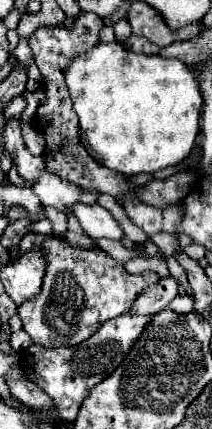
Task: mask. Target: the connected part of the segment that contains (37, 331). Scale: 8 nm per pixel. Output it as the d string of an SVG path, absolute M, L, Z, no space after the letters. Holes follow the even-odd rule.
M27 233L21 239L21 251L39 243L47 257L47 275L43 279L43 289L39 297L29 299L27 303L17 307L17 315L23 321L23 329L31 335L33 343L41 347L55 345L79 345L89 339L93 331L107 319L113 319L121 313L127 313L135 303L135 297L143 293L149 285L155 285L161 277L155 271L143 271L131 275L125 271L121 263L117 263L111 255L101 249L79 249L73 247L63 237L53 235L35 235ZM63 323L75 327L73 333L63 335Z

